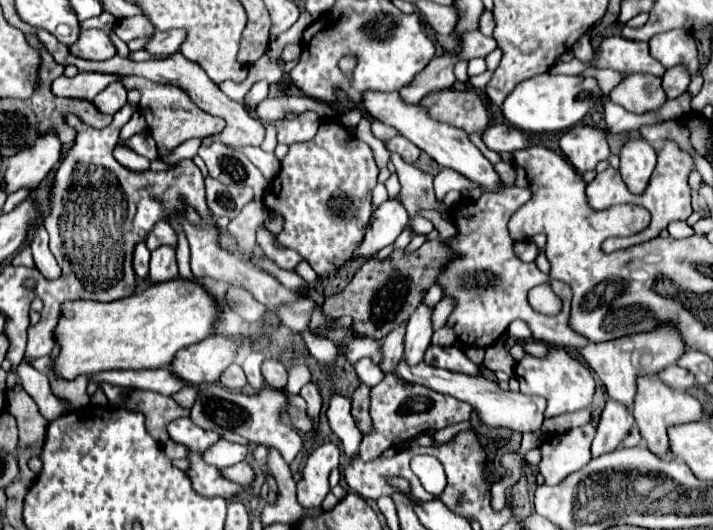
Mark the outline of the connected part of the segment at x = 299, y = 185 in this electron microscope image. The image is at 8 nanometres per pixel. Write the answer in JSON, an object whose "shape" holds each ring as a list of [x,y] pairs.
{"shape":[[[324,120],[318,128],[318,134],[310,142],[292,144],[288,148],[288,154],[280,164],[278,176],[270,182],[264,194],[264,206],[270,212],[280,214],[284,220],[280,242],[286,248],[296,250],[318,276],[336,276],[352,260],[354,250],[358,250],[358,242],[362,242],[366,234],[366,226],[370,222],[370,216],[374,214],[372,190],[376,186],[376,176],[378,166],[374,162],[372,150],[364,142],[354,138],[348,128],[336,124],[336,120]]]}

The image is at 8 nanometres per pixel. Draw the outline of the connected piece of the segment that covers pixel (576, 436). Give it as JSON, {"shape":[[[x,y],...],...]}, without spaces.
{"shape":[[[592,424],[570,428],[562,434],[546,434],[544,442],[540,444],[542,460],[538,464],[538,472],[546,480],[544,484],[558,484],[568,474],[584,468],[592,458],[590,444],[594,434],[596,428]]]}

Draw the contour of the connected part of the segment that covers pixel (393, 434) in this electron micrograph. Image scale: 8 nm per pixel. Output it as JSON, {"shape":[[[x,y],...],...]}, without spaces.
{"shape":[[[386,374],[384,380],[378,386],[374,386],[370,392],[370,416],[372,416],[374,430],[370,432],[370,436],[362,440],[360,458],[374,460],[384,450],[404,444],[428,428],[442,430],[450,424],[468,420],[470,414],[472,414],[472,406],[468,406],[466,402],[460,402],[452,396],[438,394],[418,384],[406,384],[402,380],[396,380],[394,374]]]}

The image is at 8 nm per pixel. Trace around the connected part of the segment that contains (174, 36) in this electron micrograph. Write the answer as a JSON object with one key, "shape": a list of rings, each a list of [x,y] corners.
{"shape":[[[186,30],[156,32],[154,38],[148,42],[146,50],[152,52],[152,54],[174,54],[174,52],[180,50],[184,40],[186,40]]]}

